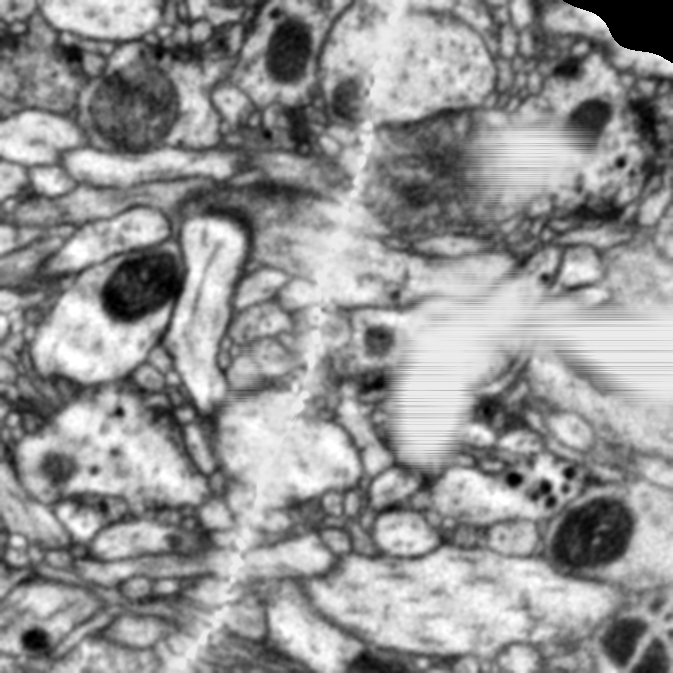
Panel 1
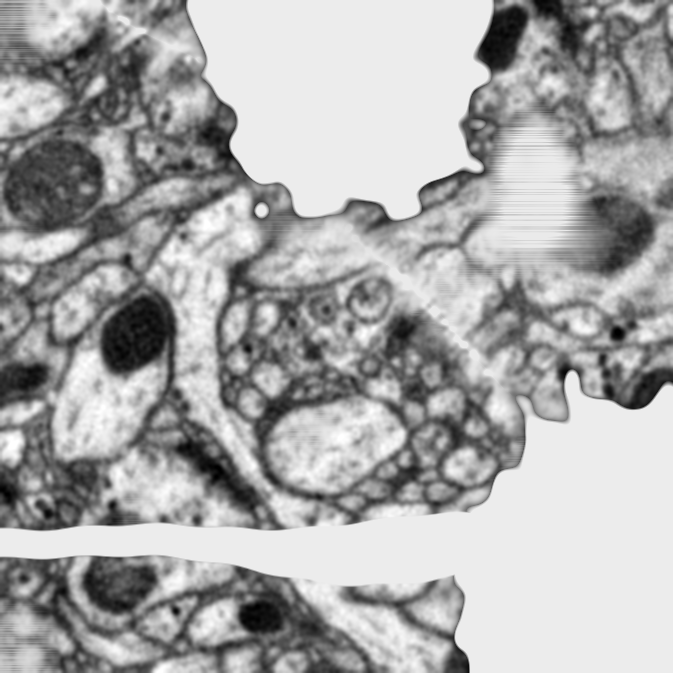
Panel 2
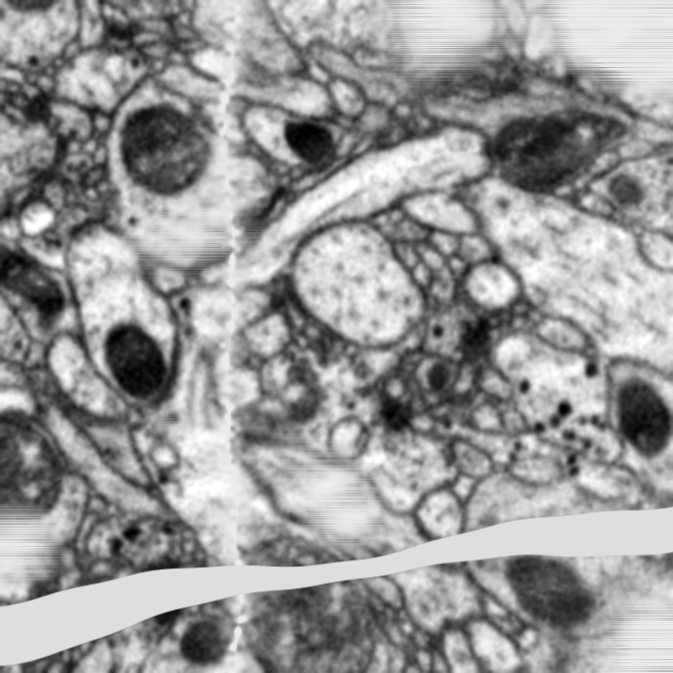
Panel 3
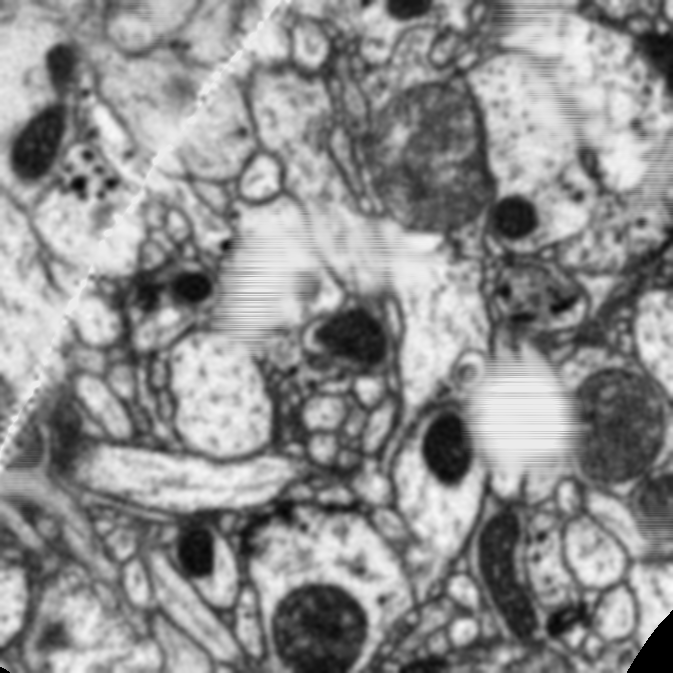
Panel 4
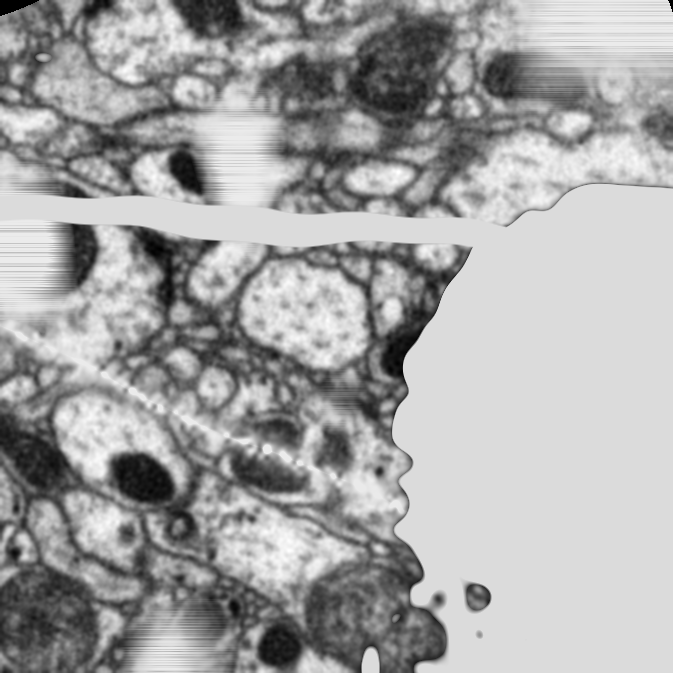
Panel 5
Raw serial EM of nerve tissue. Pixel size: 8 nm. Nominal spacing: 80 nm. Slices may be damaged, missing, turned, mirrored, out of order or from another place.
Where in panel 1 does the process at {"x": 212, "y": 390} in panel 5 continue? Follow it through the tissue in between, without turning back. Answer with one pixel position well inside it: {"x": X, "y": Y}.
{"x": 273, "y": 359}

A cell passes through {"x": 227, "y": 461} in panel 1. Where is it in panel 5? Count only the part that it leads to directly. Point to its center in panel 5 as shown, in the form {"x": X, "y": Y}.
{"x": 318, "y": 318}

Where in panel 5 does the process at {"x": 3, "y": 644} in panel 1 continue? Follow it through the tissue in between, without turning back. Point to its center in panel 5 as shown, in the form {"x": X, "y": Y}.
{"x": 66, "y": 79}

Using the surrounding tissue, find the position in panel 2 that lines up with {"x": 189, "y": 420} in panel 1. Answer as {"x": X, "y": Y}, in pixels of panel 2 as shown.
{"x": 222, "y": 461}

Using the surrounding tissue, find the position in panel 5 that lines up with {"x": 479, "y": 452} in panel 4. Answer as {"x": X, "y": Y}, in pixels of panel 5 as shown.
{"x": 109, "y": 493}

